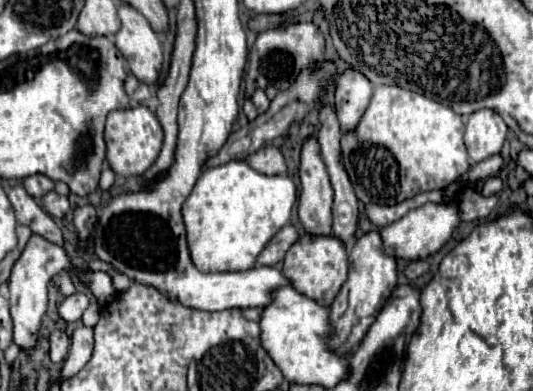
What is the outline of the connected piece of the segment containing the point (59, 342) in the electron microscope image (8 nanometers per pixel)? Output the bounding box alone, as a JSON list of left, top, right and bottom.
[50,331,70,363]

